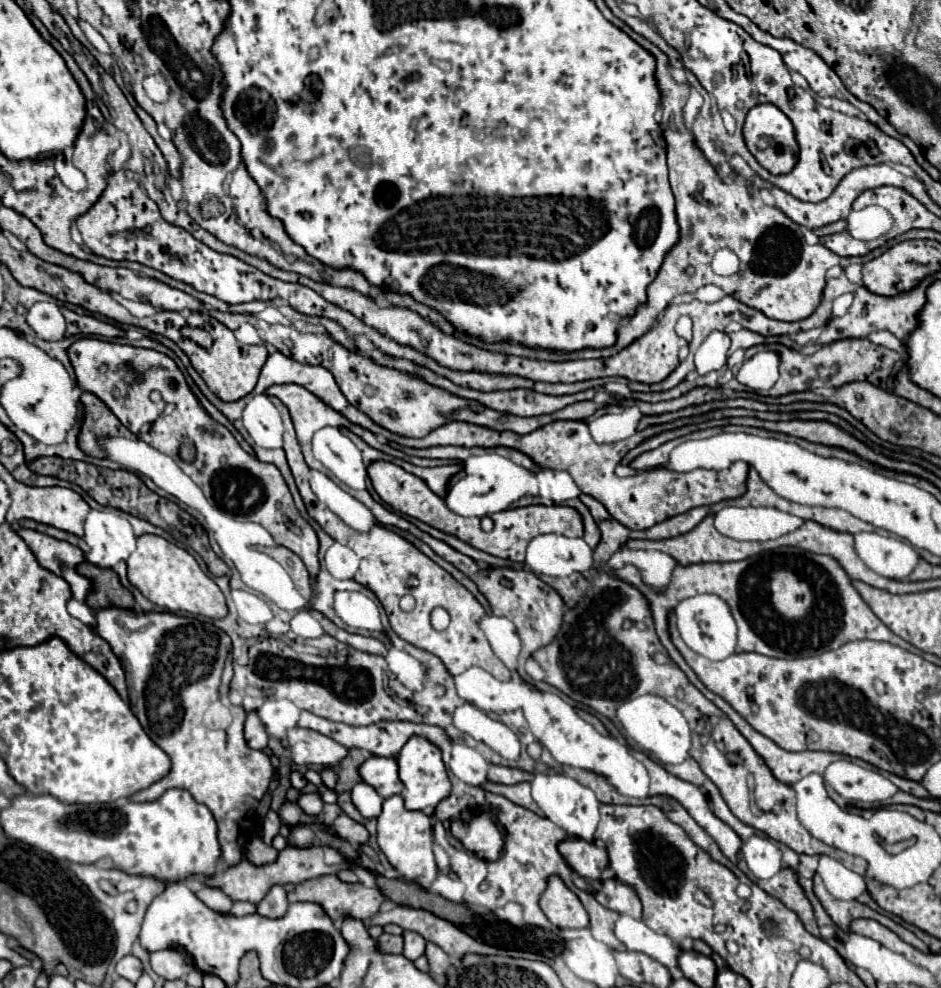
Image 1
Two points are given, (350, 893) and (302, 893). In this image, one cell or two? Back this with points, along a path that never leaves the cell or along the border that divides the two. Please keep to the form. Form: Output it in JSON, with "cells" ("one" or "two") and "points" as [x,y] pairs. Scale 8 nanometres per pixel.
{"cells":"one","points":[[326,895]]}

